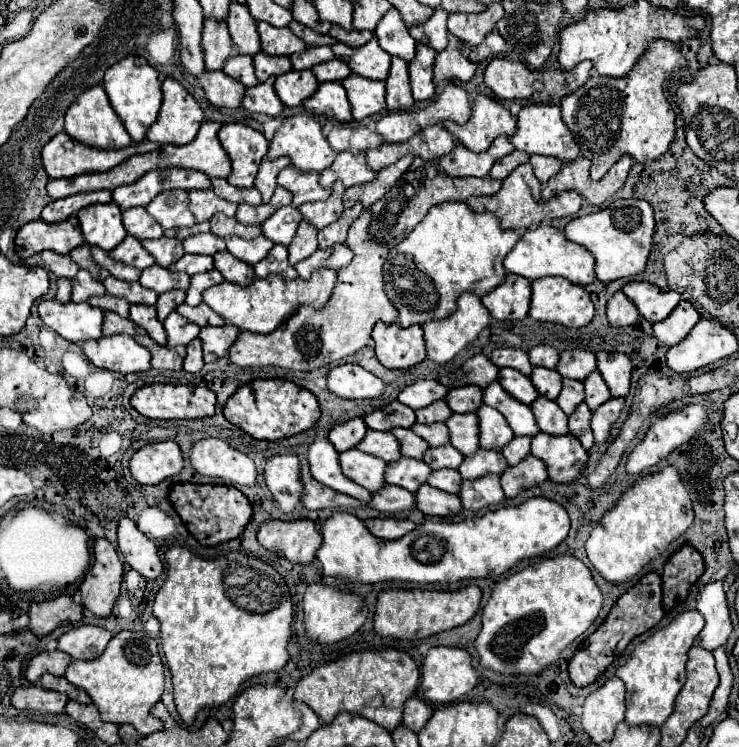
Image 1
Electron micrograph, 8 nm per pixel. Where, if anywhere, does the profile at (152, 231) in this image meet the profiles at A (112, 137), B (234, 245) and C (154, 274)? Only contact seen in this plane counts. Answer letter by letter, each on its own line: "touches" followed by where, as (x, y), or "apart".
A: apart
B: apart
C: apart

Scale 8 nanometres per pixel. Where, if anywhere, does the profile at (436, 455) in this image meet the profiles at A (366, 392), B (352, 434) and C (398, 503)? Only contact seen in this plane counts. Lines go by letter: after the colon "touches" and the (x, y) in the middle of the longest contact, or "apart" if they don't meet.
A: apart
B: apart
C: apart

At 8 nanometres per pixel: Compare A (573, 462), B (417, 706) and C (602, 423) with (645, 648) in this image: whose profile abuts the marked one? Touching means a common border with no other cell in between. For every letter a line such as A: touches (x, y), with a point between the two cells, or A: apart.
A: apart
B: apart
C: apart

